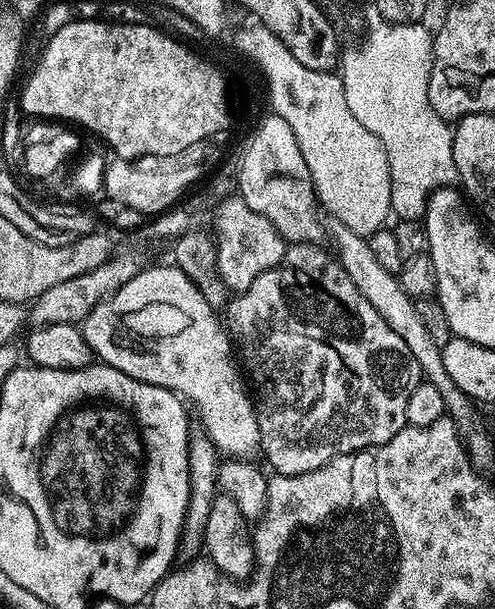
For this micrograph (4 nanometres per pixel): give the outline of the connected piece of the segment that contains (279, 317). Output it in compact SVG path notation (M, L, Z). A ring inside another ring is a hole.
M316 243L293 244L287 260L276 265L270 271L258 275L258 279L254 279L254 283L250 283L250 287L245 293L235 294L226 306L226 314L228 313L226 325L230 330L235 352L246 370L247 380L254 390L262 456L264 455L265 459L276 468L273 470L281 477L309 473L322 467L330 459L341 457L343 453L357 453L360 449L368 449L371 445L381 445L394 439L394 435L398 435L398 431L402 431L408 424L406 403L410 403L410 391L414 391L414 387L422 380L420 365L414 359L414 355L410 355L410 347L406 347L406 343L402 343L402 335L390 331L386 319L382 319L382 315L378 315L378 311L374 311L374 307L370 307L370 303L366 303L366 295L362 295L362 291L358 291L358 287L354 287L354 283L350 283L350 275L346 275L339 260L329 250L328 254L326 250L319 249L320 247Z

